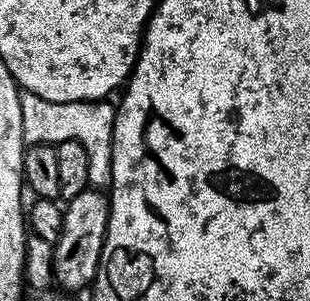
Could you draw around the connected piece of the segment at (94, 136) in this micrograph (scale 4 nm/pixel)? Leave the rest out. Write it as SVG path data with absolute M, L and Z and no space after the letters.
M21 90L19 112L23 112L23 132L29 144L56 144L75 140L87 148L89 161L89 185L105 188L112 183L113 173L113 125L117 119L117 106L109 100L96 102L52 102L35 96L35 92Z

